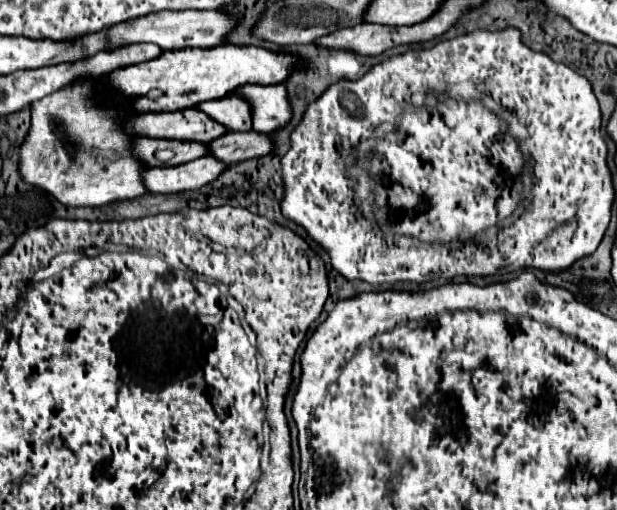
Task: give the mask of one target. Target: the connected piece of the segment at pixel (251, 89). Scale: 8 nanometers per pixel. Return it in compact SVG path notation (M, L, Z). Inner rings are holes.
M285 84L275 86L241 86L235 90L253 104L253 130L271 134L285 128L293 116L293 108Z

